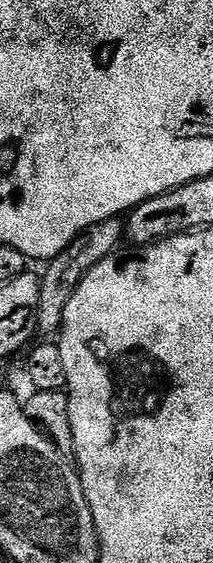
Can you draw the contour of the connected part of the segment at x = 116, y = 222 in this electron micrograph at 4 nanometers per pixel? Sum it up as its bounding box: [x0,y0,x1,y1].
[36,217,126,334]

